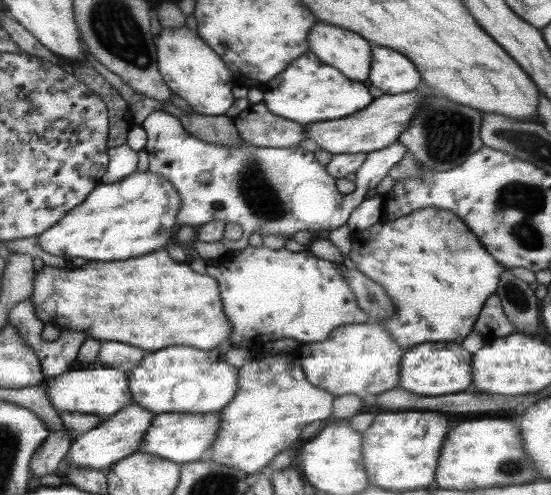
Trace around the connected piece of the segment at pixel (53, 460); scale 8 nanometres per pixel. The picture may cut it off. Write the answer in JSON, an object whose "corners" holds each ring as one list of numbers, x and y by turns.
{"corners":[[64,431,50,433,50,436,37,448,30,460,32,478,38,479,45,474,56,472,62,466,66,454,72,446,72,435]]}

